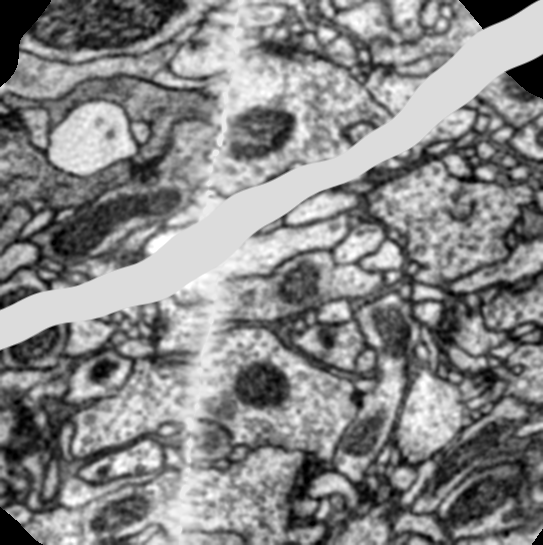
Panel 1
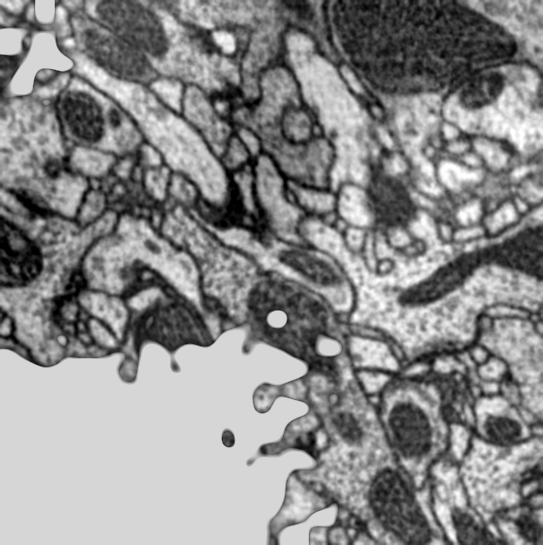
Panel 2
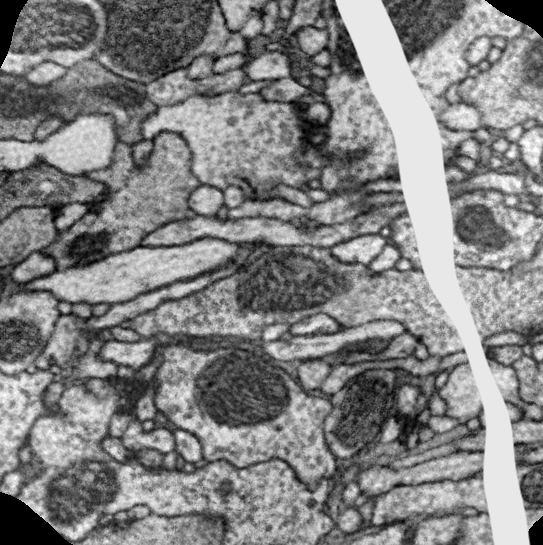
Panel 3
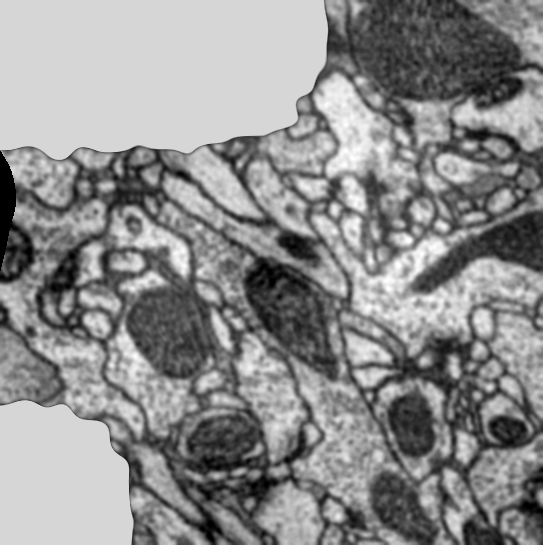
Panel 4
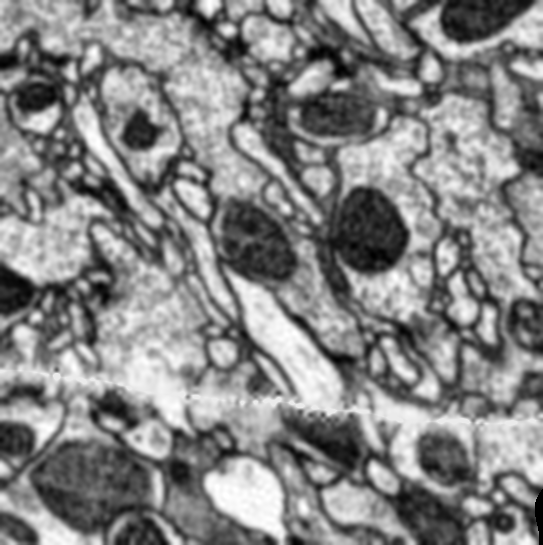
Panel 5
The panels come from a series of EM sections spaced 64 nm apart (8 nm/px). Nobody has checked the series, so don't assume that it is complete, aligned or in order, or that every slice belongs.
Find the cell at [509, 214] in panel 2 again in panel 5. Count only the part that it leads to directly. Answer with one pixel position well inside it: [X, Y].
[23, 338]

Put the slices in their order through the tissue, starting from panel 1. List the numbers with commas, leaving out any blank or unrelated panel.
1, 5, 3, 4, 2

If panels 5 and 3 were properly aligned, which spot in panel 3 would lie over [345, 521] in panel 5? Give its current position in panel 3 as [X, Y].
[9, 217]

